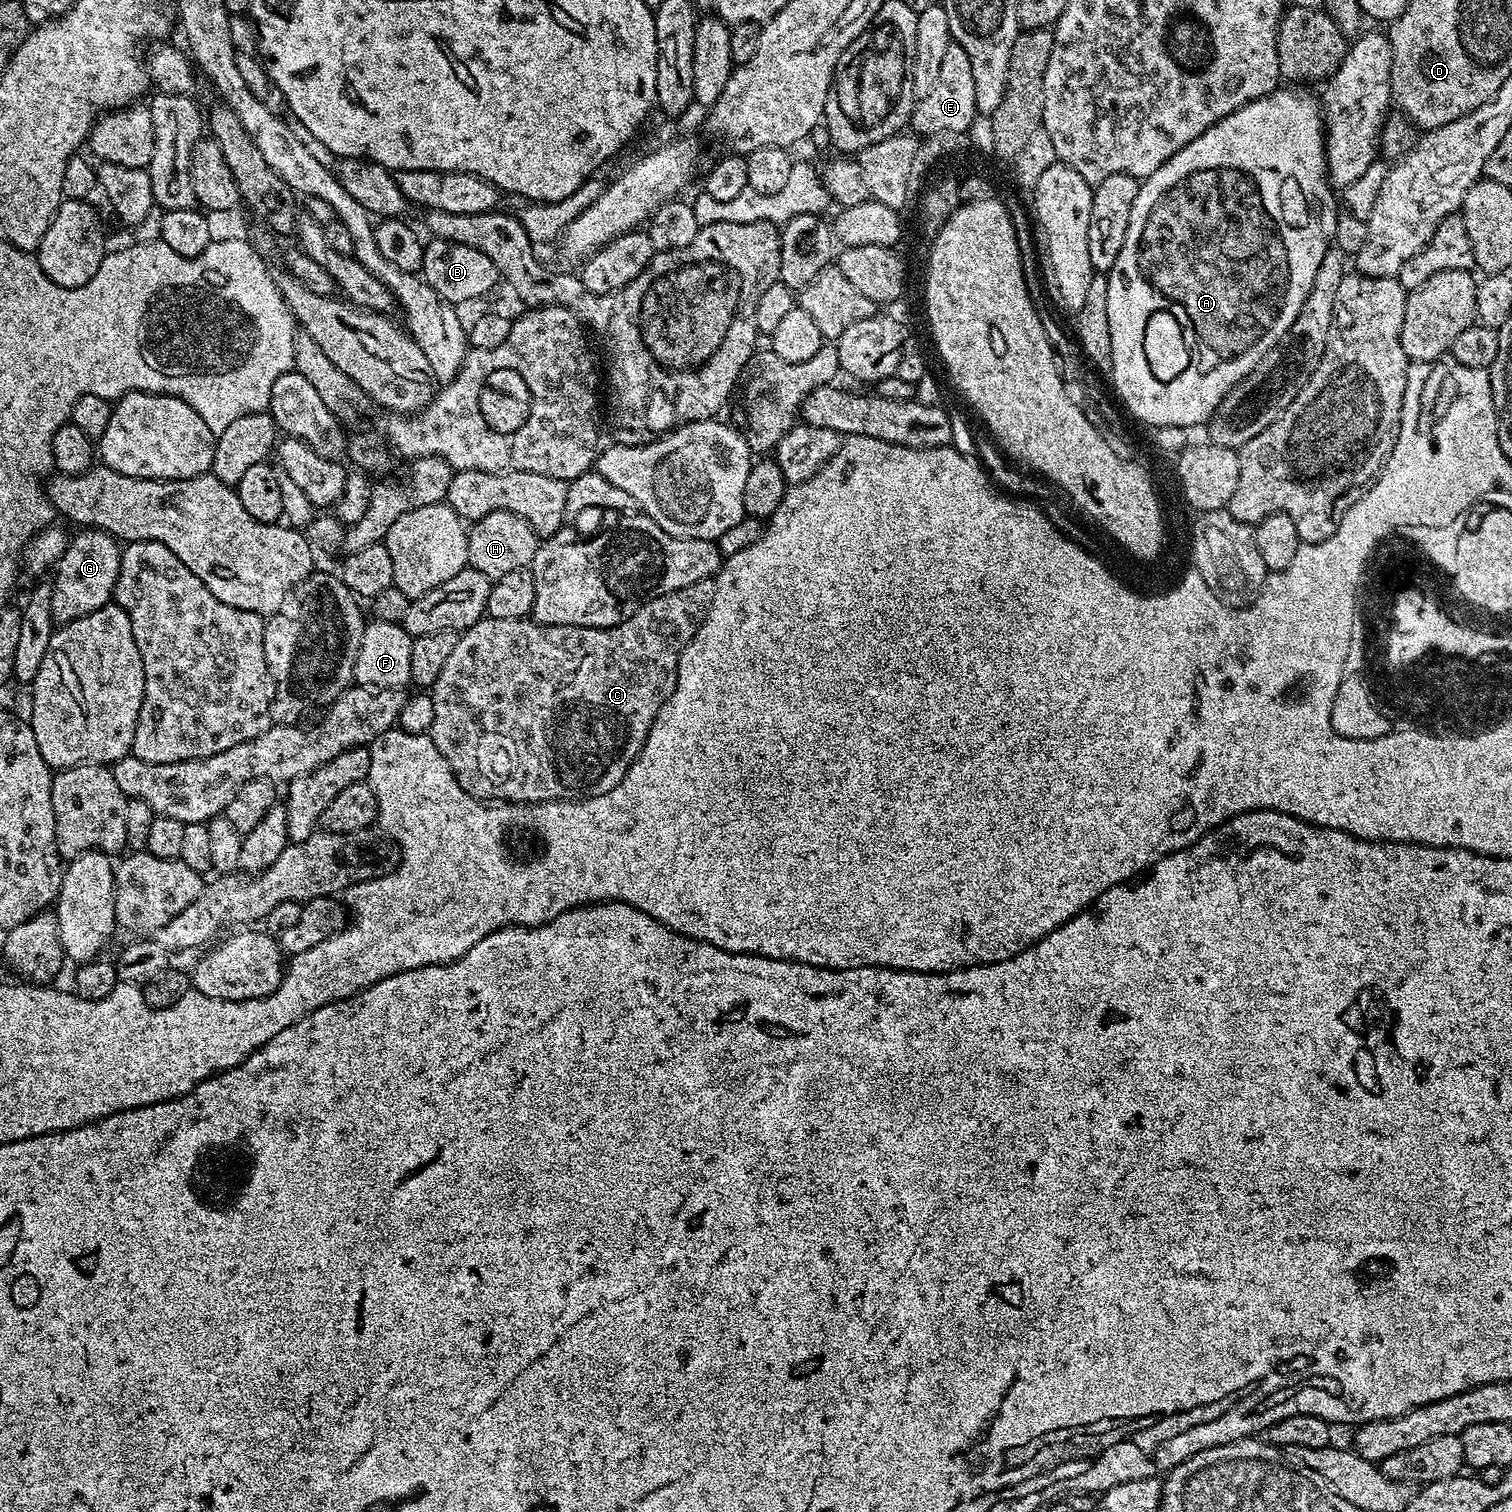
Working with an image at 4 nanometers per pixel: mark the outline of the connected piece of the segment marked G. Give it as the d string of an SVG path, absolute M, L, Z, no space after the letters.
M84 528L77 536L73 535L68 548L62 554L54 569L56 578L53 586L53 622L56 626L69 624L113 599L116 579L120 569L121 545L115 536L100 528Z

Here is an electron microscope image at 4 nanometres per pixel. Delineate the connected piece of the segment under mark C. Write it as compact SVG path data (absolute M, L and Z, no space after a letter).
M715 579L682 586L682 590L674 590L670 594L662 594L646 602L637 612L630 614L626 622L613 628L554 626L553 624L538 624L531 618L515 620L514 618L488 616L480 620L460 633L458 646L454 646L446 667L443 668L442 674L438 674L438 682L434 682L430 690L434 702L434 722L430 738L436 747L436 754L444 761L450 762L452 775L460 783L460 788L466 795L485 802L507 802L519 805L541 802L587 802L592 796L606 794L606 790L614 790L614 786L622 782L626 770L630 770L630 766L638 758L646 734L658 710L662 710L670 694L674 694L678 658L686 645L696 637L697 630L702 626L710 610L710 602L714 602L715 589Z

